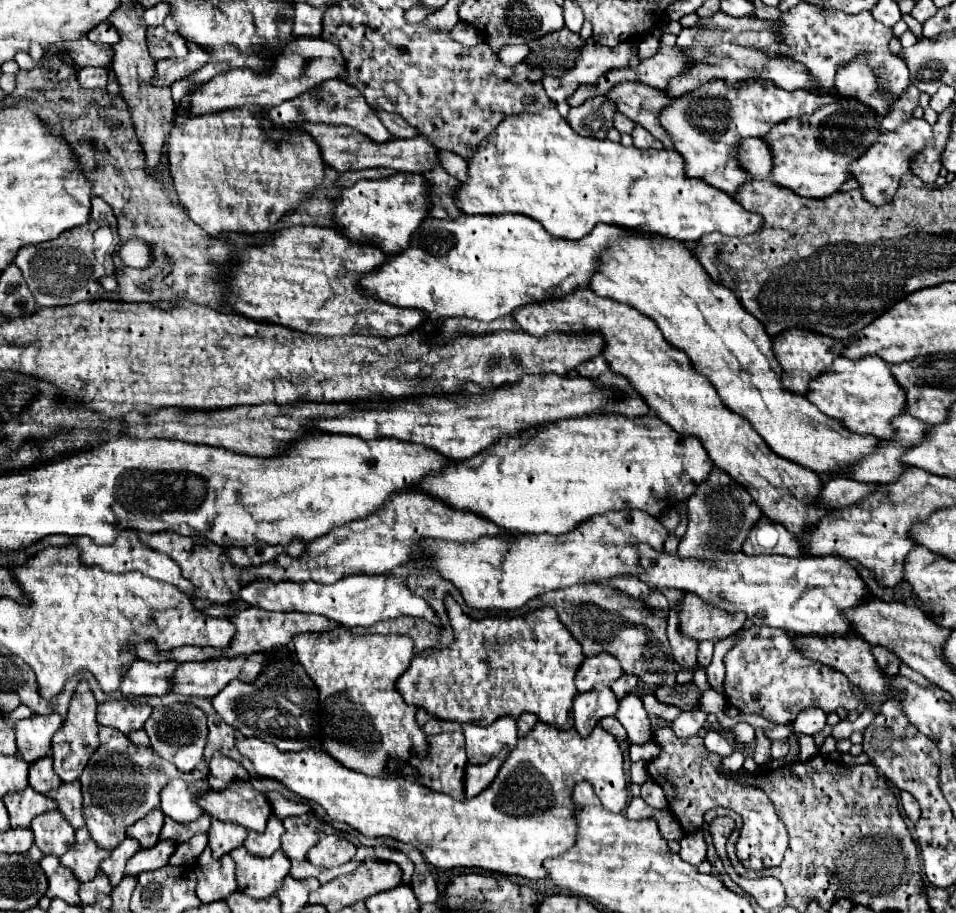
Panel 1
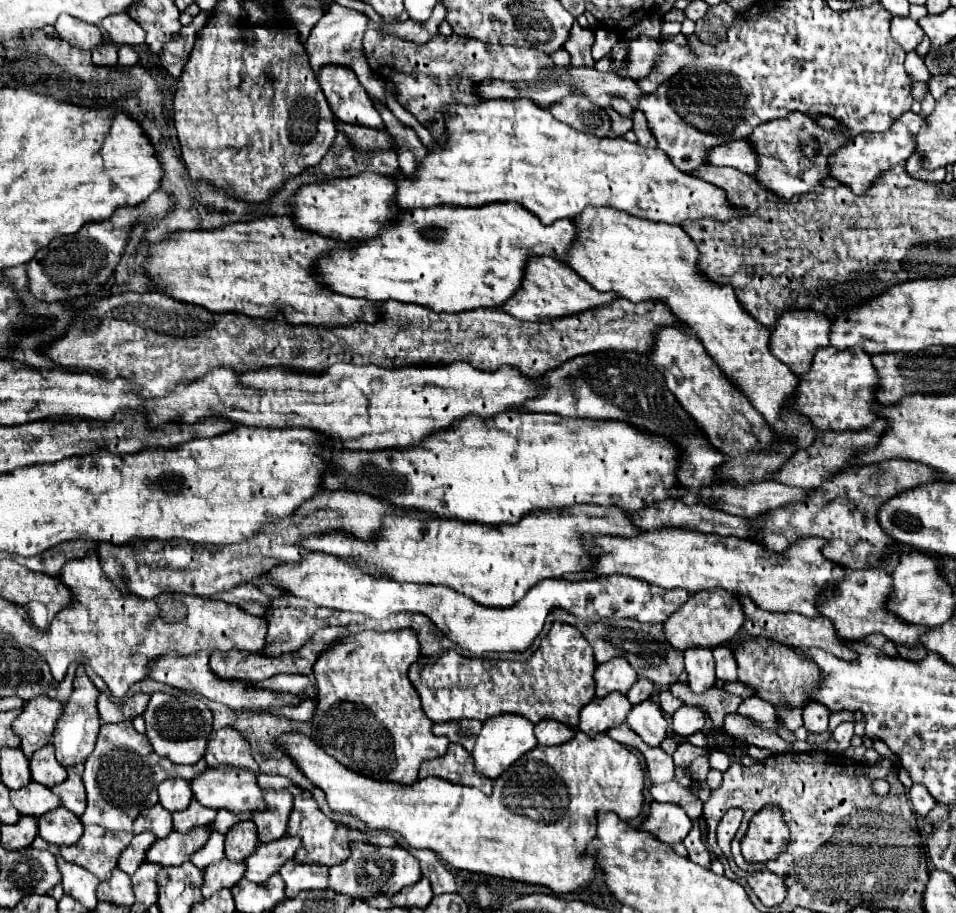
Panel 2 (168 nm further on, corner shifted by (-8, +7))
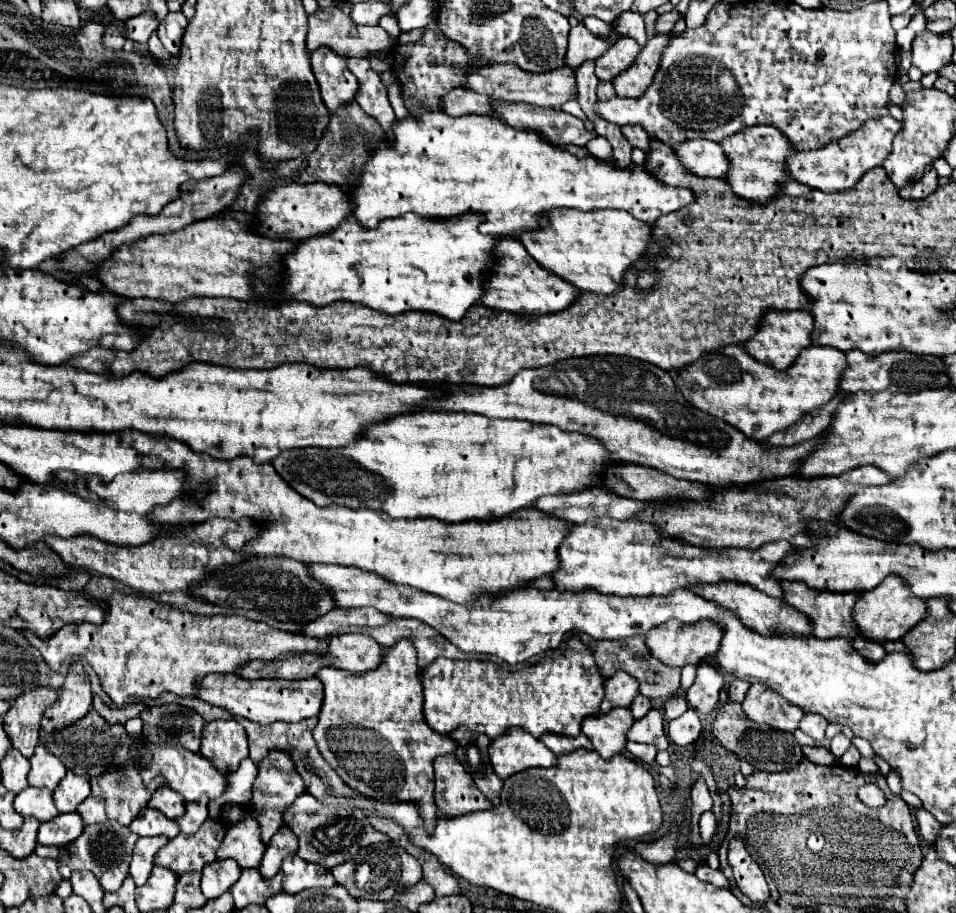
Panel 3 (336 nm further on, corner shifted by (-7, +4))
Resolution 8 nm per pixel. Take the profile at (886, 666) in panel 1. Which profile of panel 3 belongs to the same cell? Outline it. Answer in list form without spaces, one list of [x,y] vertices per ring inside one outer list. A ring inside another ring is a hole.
[[[856,638],[852,642],[852,646],[856,648],[856,652],[862,652],[862,658],[868,660],[868,662],[878,662],[878,660],[882,660],[886,656],[886,650],[884,650],[882,644],[866,640],[866,638]]]

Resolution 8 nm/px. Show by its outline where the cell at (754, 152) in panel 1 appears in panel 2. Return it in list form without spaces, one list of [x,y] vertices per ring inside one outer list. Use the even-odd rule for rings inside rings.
[[[739,139],[715,147],[707,161],[717,167],[735,167],[749,175],[755,175],[755,169],[759,169],[759,157],[755,157],[755,149],[751,147],[749,139]]]

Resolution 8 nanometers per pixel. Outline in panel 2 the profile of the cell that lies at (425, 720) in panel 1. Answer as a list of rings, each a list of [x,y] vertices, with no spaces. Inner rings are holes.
[[[463,719],[463,721],[445,721],[445,723],[435,723],[433,725],[433,733],[435,735],[445,735],[451,743],[459,743],[465,745],[467,751],[473,751],[475,739],[481,731],[481,721],[471,721],[471,719]]]

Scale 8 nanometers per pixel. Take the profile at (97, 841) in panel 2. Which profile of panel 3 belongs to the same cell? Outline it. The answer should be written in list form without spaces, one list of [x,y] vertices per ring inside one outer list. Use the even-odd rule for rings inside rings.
[[[108,820],[104,824],[90,824],[84,828],[78,840],[60,848],[60,856],[58,856],[60,874],[64,880],[70,880],[70,874],[74,870],[90,870],[106,892],[116,892],[122,886],[122,880],[128,876],[128,866],[132,860],[132,850],[136,840],[138,836],[134,836],[130,828],[122,824],[114,824],[114,820]]]

